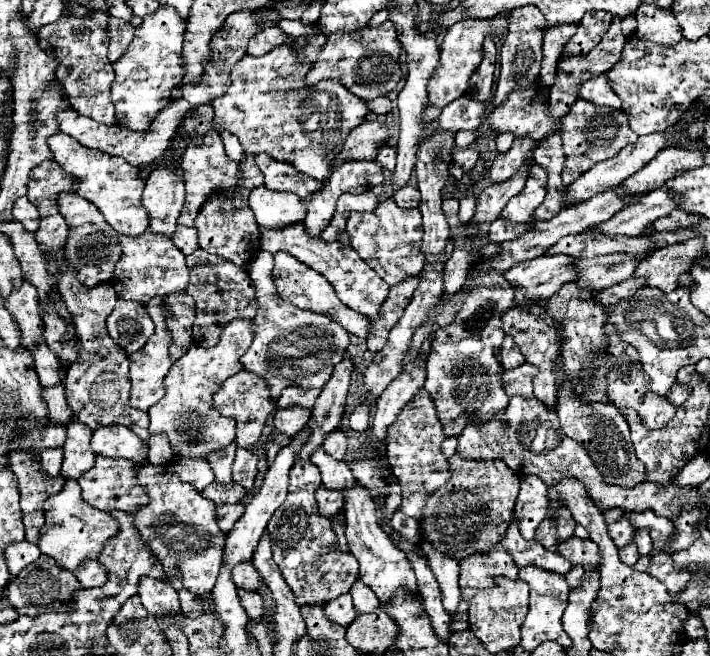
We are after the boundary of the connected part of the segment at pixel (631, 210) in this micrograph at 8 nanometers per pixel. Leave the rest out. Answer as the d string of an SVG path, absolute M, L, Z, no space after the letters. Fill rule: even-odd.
M660 187L644 195L640 203L628 205L622 211L618 211L618 215L598 225L596 231L606 233L606 235L634 235L636 237L642 233L642 227L650 225L654 219L668 215L676 207L678 207L678 199L674 199L670 191L666 191L666 187Z

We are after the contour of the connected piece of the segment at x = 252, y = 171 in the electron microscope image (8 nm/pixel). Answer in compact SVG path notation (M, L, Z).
M242 163L240 165L240 177L238 177L238 185L234 187L232 195L224 195L224 193L212 193L206 203L202 205L202 211L196 217L194 227L198 229L198 245L204 251L210 251L214 255L220 255L240 267L248 265L254 255L258 253L258 245L260 245L260 227L254 219L254 215L250 213L248 207L248 193L250 189L262 185L262 171L256 167L256 163Z

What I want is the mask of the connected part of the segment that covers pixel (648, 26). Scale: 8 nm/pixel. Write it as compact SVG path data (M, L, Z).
M648 5L648 17L646 9L638 9L636 19L638 19L638 29L636 29L638 39L654 41L662 47L670 47L682 39L678 21L670 11L664 11L656 5Z

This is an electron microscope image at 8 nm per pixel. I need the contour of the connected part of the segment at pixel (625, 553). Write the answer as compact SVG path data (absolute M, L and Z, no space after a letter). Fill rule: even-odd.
M630 543L630 545L626 545L624 549L620 549L620 559L622 559L624 563L628 563L628 565L636 565L638 559L640 559L640 553L638 553L636 545Z

